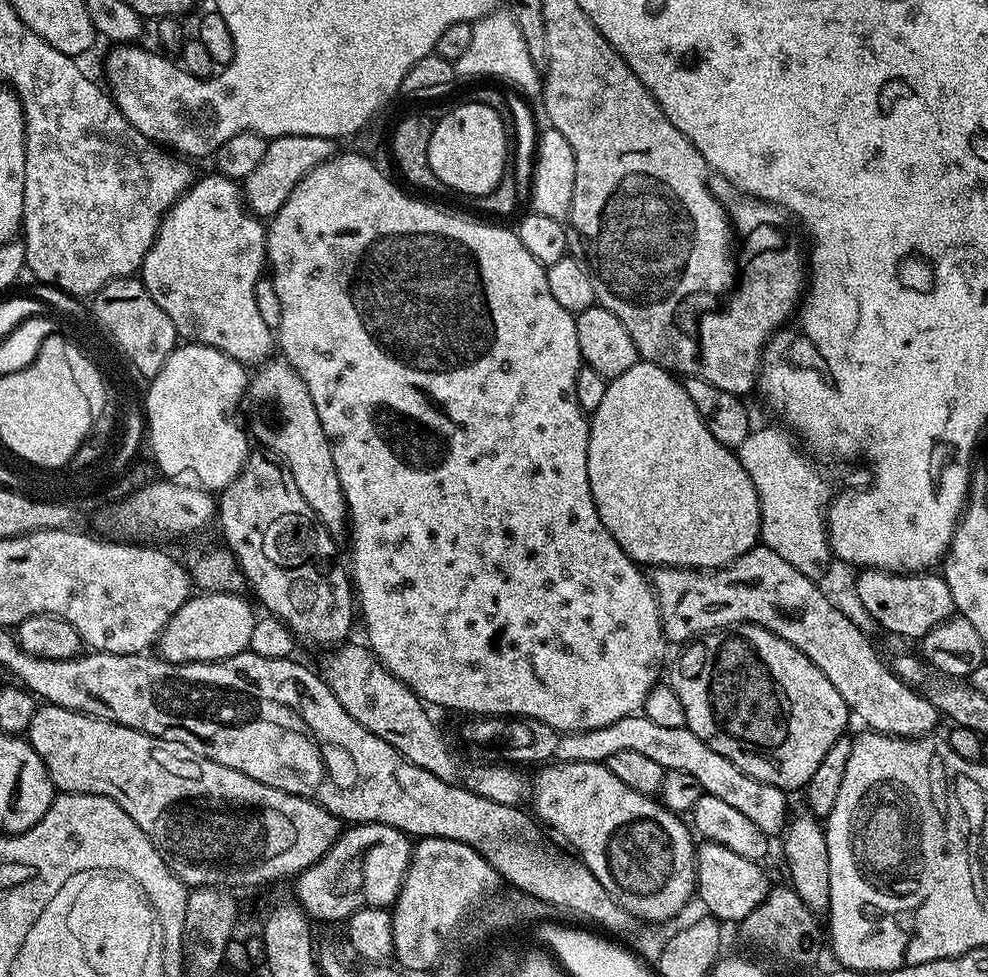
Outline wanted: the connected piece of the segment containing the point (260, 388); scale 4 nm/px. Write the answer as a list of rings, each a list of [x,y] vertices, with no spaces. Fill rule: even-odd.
[[[283,358],[269,359],[261,363],[255,372],[250,380],[250,400],[252,396],[254,403],[264,404],[265,410],[272,413],[254,417],[251,431],[254,436],[256,431],[257,438],[265,444],[263,447],[282,461],[290,478],[294,478],[294,486],[298,486],[302,498],[306,498],[310,510],[316,512],[322,526],[326,526],[331,536],[340,538],[350,524],[348,507],[342,494],[342,482],[338,482],[332,444],[326,430],[322,430],[322,418],[318,418],[318,409],[314,406],[314,398],[310,398],[310,390],[306,390],[306,382],[302,382],[302,378]]]

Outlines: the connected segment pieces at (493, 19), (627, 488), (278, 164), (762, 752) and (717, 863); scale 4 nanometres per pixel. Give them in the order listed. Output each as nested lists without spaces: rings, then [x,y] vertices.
[[[497,10],[472,24],[470,47],[466,54],[455,62],[457,77],[493,76],[496,80],[505,80],[513,84],[524,96],[539,97],[542,92],[542,72],[534,66],[530,54],[526,51],[526,41],[522,38],[522,30],[518,30],[518,22],[514,22],[512,13]]]
[[[637,362],[630,366],[630,370],[626,370],[626,374],[618,374],[608,381],[608,389],[602,397],[602,403],[596,412],[591,413],[588,425],[588,473],[590,490],[594,494],[594,506],[598,510],[598,518],[602,518],[602,526],[610,530],[614,542],[622,546],[627,556],[641,566],[652,564],[651,566],[662,568],[715,570],[734,563],[739,556],[761,543],[758,490],[754,490],[754,482],[750,482],[750,474],[746,474],[739,455],[733,449],[722,446],[718,438],[714,438],[714,434],[706,430],[706,422],[702,422],[702,414],[698,414],[694,402],[690,402],[690,394],[686,394],[683,383],[673,373],[656,364]]]
[[[294,134],[293,136],[277,136],[268,140],[266,154],[262,162],[258,162],[255,170],[242,181],[244,202],[253,216],[271,218],[282,210],[286,198],[290,198],[290,190],[310,174],[322,162],[337,155],[337,141],[331,136],[315,136],[314,134]]]
[[[733,624],[731,628],[705,632],[684,650],[672,668],[670,683],[674,694],[682,698],[686,727],[750,778],[783,790],[807,786],[830,746],[845,735],[847,728],[844,727],[850,721],[846,702],[834,690],[830,678],[806,654],[794,650],[790,642],[757,624]]]
[[[701,843],[696,849],[696,892],[698,900],[700,896],[704,903],[703,911],[721,922],[744,920],[746,914],[754,911],[768,897],[770,881],[760,867],[757,861],[741,858],[734,854],[734,850],[726,850],[726,846]]]

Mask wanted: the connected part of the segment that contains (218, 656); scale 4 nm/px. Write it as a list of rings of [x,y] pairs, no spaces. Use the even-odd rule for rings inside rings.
[[[204,592],[189,596],[162,630],[158,641],[160,659],[172,664],[209,664],[247,652],[258,616],[252,613],[251,606],[242,597],[234,592]]]

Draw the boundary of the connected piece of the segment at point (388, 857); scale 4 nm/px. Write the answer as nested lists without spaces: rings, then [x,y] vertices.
[[[352,824],[345,827],[322,859],[295,877],[294,899],[313,921],[344,922],[363,908],[391,909],[404,885],[413,847],[408,833],[399,832],[394,826]]]

